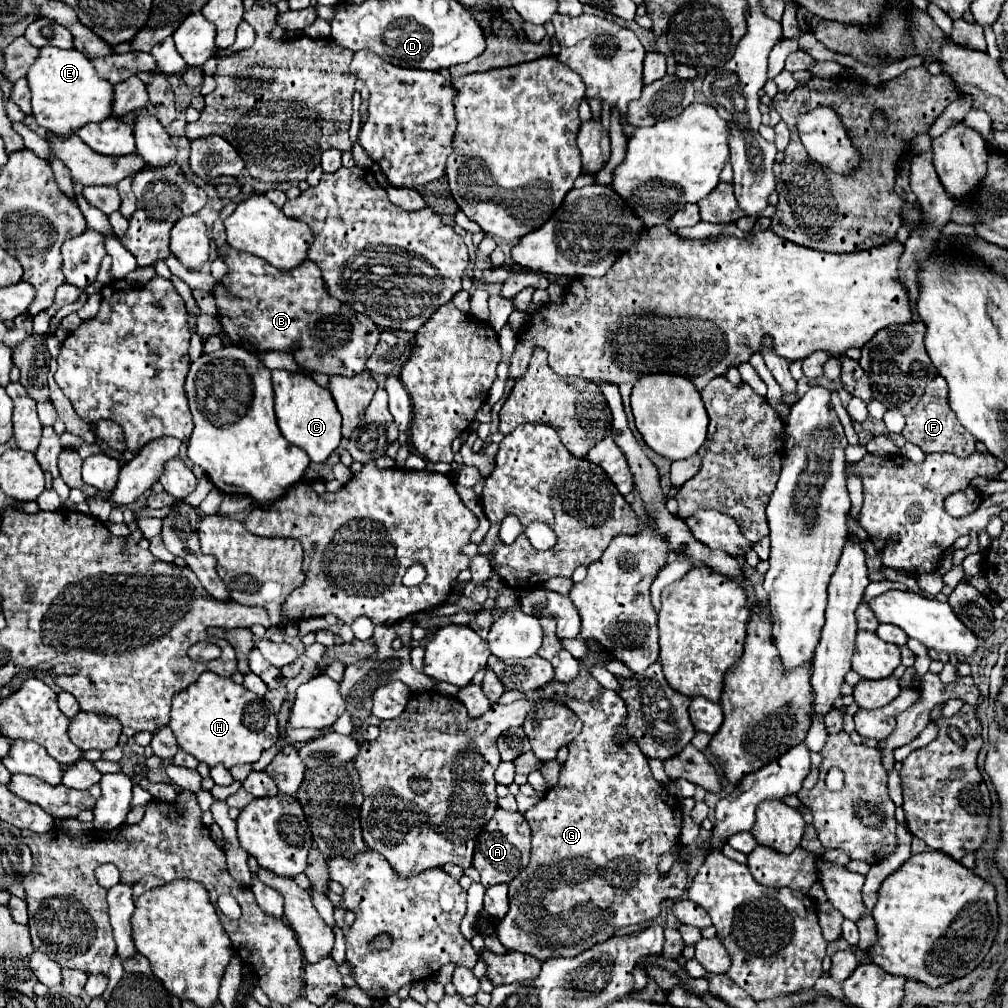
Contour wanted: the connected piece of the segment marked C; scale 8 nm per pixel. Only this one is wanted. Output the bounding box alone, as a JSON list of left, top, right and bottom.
[272,370,342,462]

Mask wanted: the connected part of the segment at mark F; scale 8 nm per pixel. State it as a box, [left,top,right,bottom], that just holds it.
[902,378,976,458]

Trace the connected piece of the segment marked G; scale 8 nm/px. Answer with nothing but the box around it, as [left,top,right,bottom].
[496,690,688,962]

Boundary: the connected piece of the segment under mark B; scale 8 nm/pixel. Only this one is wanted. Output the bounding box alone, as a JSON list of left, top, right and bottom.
[212,246,380,378]

